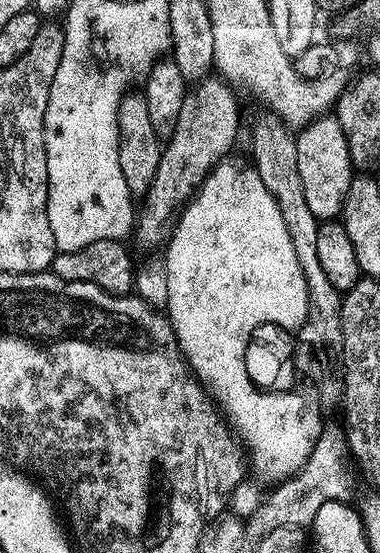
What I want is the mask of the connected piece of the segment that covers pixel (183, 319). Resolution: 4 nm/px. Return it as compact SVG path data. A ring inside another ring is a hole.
M224 158L205 178L205 182L183 209L165 245L169 282L169 302L165 315L171 321L175 337L187 366L203 385L208 397L217 405L234 435L251 451L249 468L263 480L282 482L303 469L325 420L315 420L315 412L294 398L259 396L243 372L243 351L253 333L265 322L303 324L306 322L307 294L305 274L297 262L296 251L285 230L284 219L274 196L265 188L254 163Z

